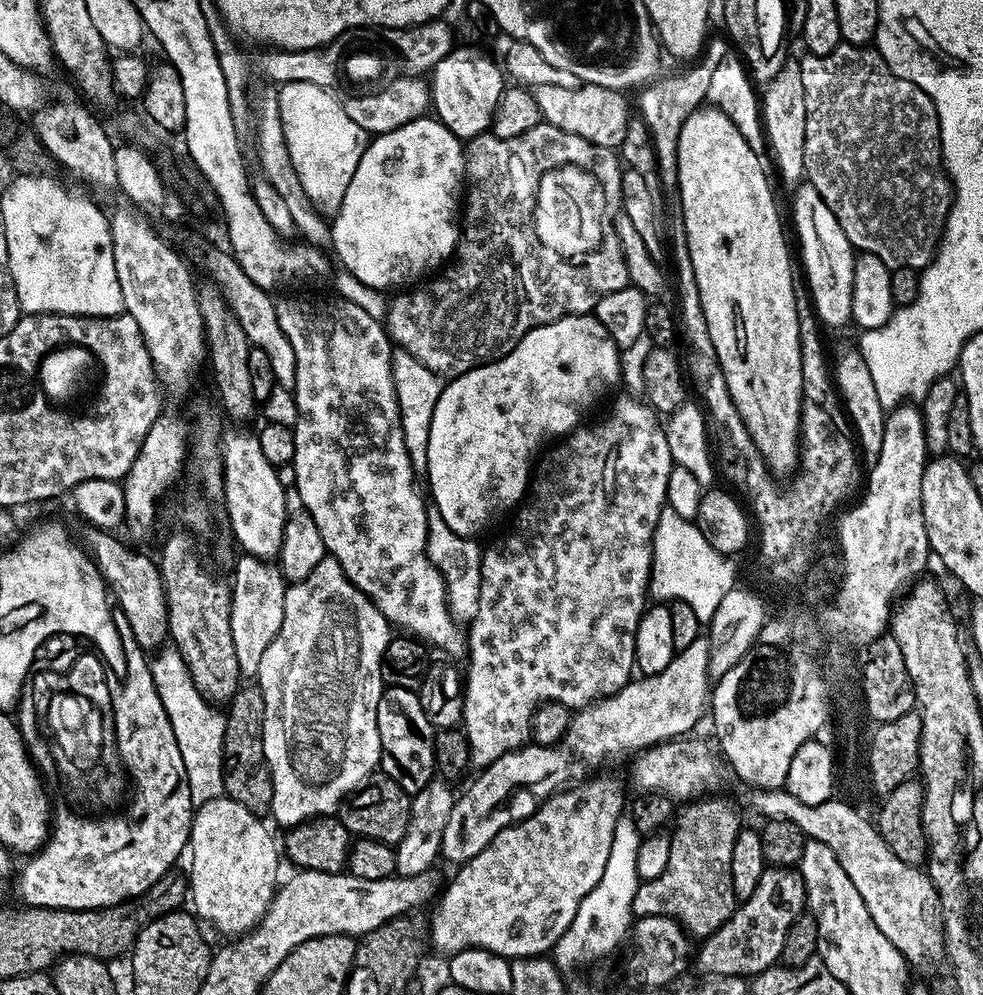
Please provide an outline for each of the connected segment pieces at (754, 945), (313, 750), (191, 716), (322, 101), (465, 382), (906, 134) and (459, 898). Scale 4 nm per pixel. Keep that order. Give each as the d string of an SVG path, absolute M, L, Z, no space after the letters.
M765 867L758 887L748 900L743 901L714 934L703 937L704 944L695 949L694 968L704 976L714 974L734 974L751 978L759 972L773 967L780 960L786 942L786 930L794 918L802 915L806 908L804 880L795 867Z
M325 555L322 562L318 562L318 566L314 566L314 570L310 570L310 574L306 574L306 578L289 583L286 587L286 606L282 614L282 626L278 630L278 634L274 638L274 642L270 642L270 646L266 646L266 654L262 654L262 662L258 666L256 676L258 677L258 687L262 698L264 699L264 721L262 722L262 746L264 747L264 757L268 763L268 772L272 775L272 811L270 813L271 819L276 819L281 824L281 829L287 830L302 823L304 820L312 820L316 816L331 816L339 809L340 805L352 795L353 792L364 787L366 781L377 771L380 762L380 735L378 734L378 722L376 721L376 711L378 710L378 702L380 695L385 690L385 685L382 682L382 670L380 663L382 662L382 654L386 650L388 641L390 639L390 625L386 617L380 613L378 606L374 606L374 602L370 602L370 598L366 598L366 594L362 594L362 590L358 590L358 586L354 586L354 582L350 582L350 578L346 578L346 574L333 556Z
M166 646L154 660L150 679L162 699L167 717L173 727L174 738L186 766L187 785L190 786L190 802L193 809L201 808L208 801L224 793L223 747L225 738L225 713L210 703L197 690L190 678L189 668L178 654L176 648Z
M290 81L281 83L278 90L280 122L292 168L316 211L328 218L335 217L370 136L346 116L339 99L332 97L329 89L310 82Z
M592 314L563 316L560 320L538 326L526 333L519 340L518 346L514 346L514 350L506 355L488 364L470 368L458 377L453 377L440 391L438 403L434 410L434 418L431 419L430 442L427 444L426 475L428 475L430 492L435 502L433 504L435 511L442 514L443 521L446 522L450 530L459 536L472 538L478 535L476 533L483 530L495 512L512 507L523 493L524 495L527 493L534 459L539 453L538 448L542 445L542 447L549 445L552 441L566 436L573 429L579 427L579 424L583 421L582 416L584 412L589 410L591 404L599 396L606 395L608 388L614 387L615 384L619 385L621 380L620 349L616 347L615 342L610 338L610 334L606 334L602 322L598 322L595 315Z
M841 44L830 54L814 56L804 54L799 57L802 70L802 90L806 90L806 142L804 143L804 170L807 183L818 190L822 202L830 206L834 218L838 218L838 226L842 226L842 234L852 243L857 253L869 252L891 269L910 267L923 270L936 255L940 246L940 237L944 224L948 221L948 211L952 209L952 179L948 177L948 169L944 166L944 155L940 149L940 119L934 102L914 82L906 78L898 78L894 70L890 70L880 53L872 46L858 44Z
M600 775L553 792L537 807L540 808L537 812L503 828L486 850L455 869L456 877L449 884L447 881L442 895L435 901L436 909L430 912L433 949L451 954L464 948L482 948L485 953L505 958L543 956L555 949L558 938L574 922L582 898L598 886L602 870L606 870L606 858L610 858L614 830L626 808L619 782L612 776Z

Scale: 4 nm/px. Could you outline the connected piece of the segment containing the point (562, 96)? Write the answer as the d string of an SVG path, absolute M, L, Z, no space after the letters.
M581 83L579 88L538 86L532 88L531 93L537 102L543 123L558 126L558 130L566 130L566 134L578 134L578 138L586 138L586 142L591 144L613 150L619 149L630 119L623 91Z

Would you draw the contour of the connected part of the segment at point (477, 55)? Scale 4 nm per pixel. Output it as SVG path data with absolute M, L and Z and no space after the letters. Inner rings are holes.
M453 47L452 52L446 54L446 58L442 58L442 62L438 62L438 66L434 66L430 73L431 111L435 119L442 121L454 135L460 137L461 141L472 140L491 129L496 108L500 106L500 97L506 89L504 80L506 81L506 76L501 65L497 61L495 64L486 53L479 52L476 48Z

